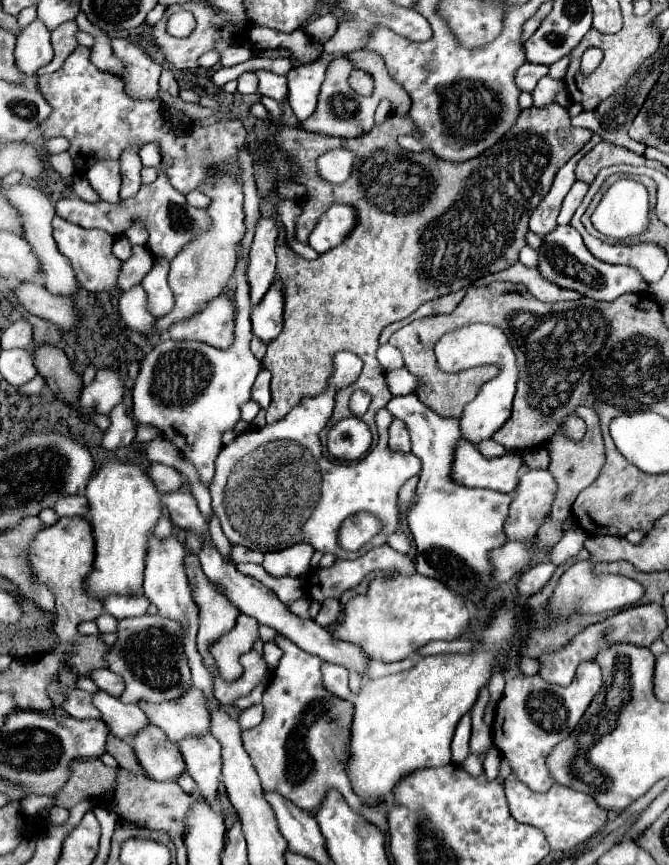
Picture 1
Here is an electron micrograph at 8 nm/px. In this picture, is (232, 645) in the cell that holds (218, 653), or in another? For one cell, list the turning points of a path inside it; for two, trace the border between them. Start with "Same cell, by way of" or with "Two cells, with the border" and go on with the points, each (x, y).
Same cell, by way of (223, 647)

